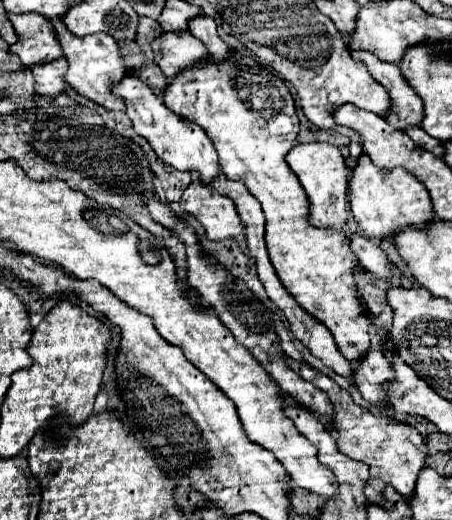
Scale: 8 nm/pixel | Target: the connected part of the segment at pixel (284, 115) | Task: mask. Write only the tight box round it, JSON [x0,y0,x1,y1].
[163,48,371,362]

